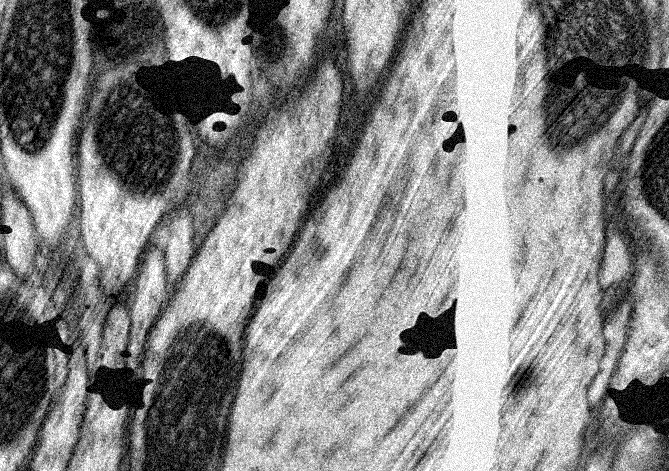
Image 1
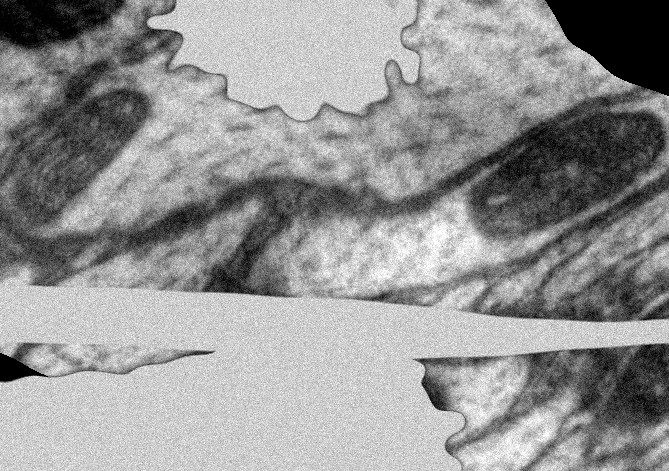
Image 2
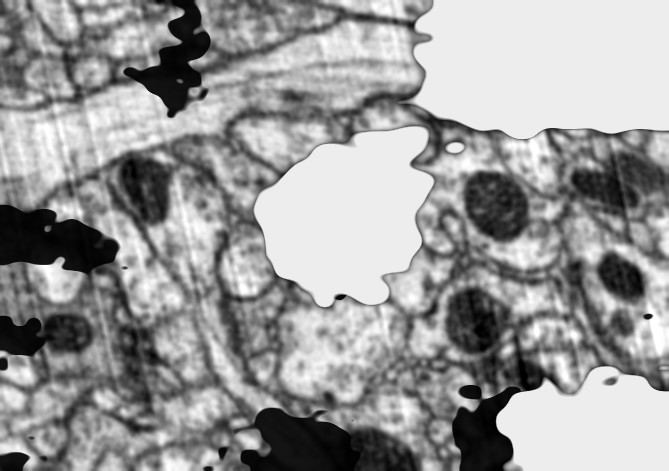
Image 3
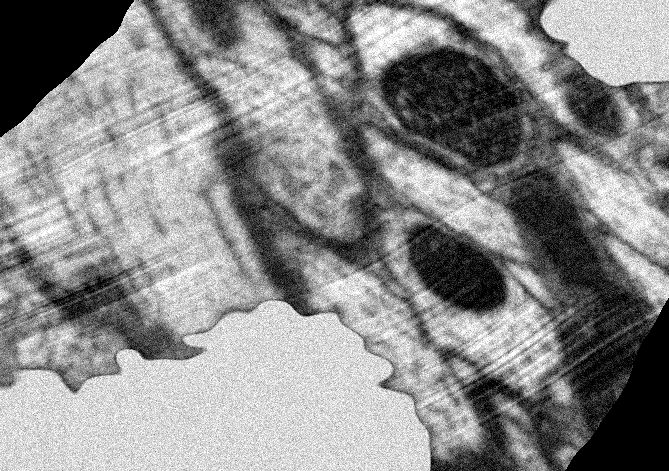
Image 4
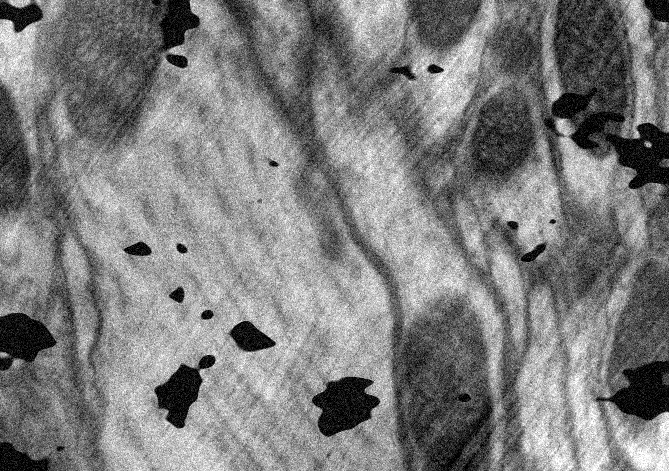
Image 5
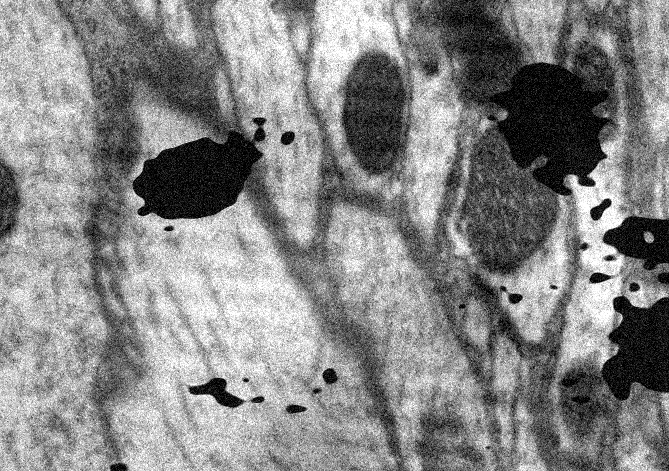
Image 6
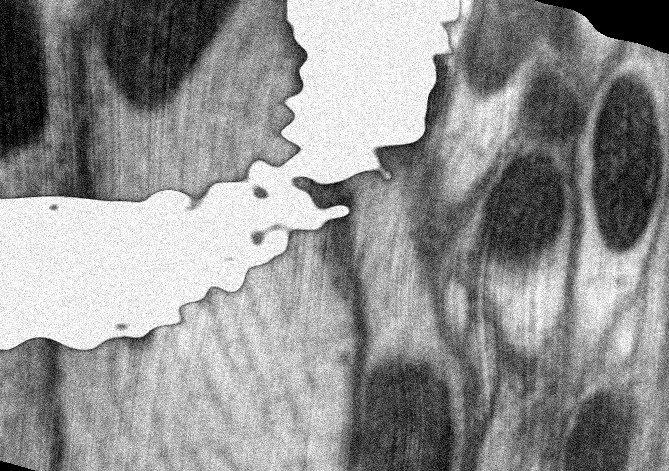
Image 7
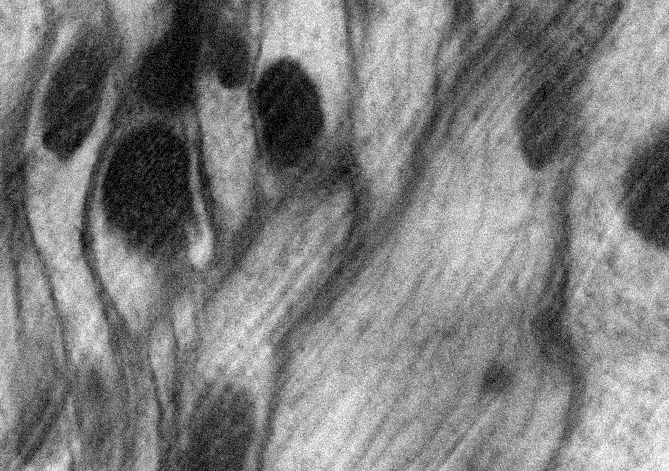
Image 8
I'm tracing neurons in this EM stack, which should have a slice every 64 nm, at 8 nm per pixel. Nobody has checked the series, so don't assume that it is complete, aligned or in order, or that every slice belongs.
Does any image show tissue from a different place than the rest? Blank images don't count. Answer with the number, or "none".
3

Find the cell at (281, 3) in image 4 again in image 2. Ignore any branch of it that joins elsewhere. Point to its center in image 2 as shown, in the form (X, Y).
(530, 277)

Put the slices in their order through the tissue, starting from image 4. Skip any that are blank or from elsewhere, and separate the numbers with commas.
4, 6, 8, 2, 7, 1, 5

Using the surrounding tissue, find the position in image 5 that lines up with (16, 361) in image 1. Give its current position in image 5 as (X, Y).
(642, 350)

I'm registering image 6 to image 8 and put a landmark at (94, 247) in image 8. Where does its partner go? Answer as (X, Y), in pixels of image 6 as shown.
(566, 254)

